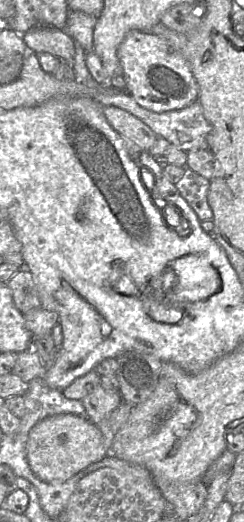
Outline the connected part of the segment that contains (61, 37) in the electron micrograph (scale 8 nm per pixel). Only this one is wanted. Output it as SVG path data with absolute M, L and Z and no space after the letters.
M34 28L23 35L23 41L31 52L52 54L68 63L74 59L75 42L64 30Z

